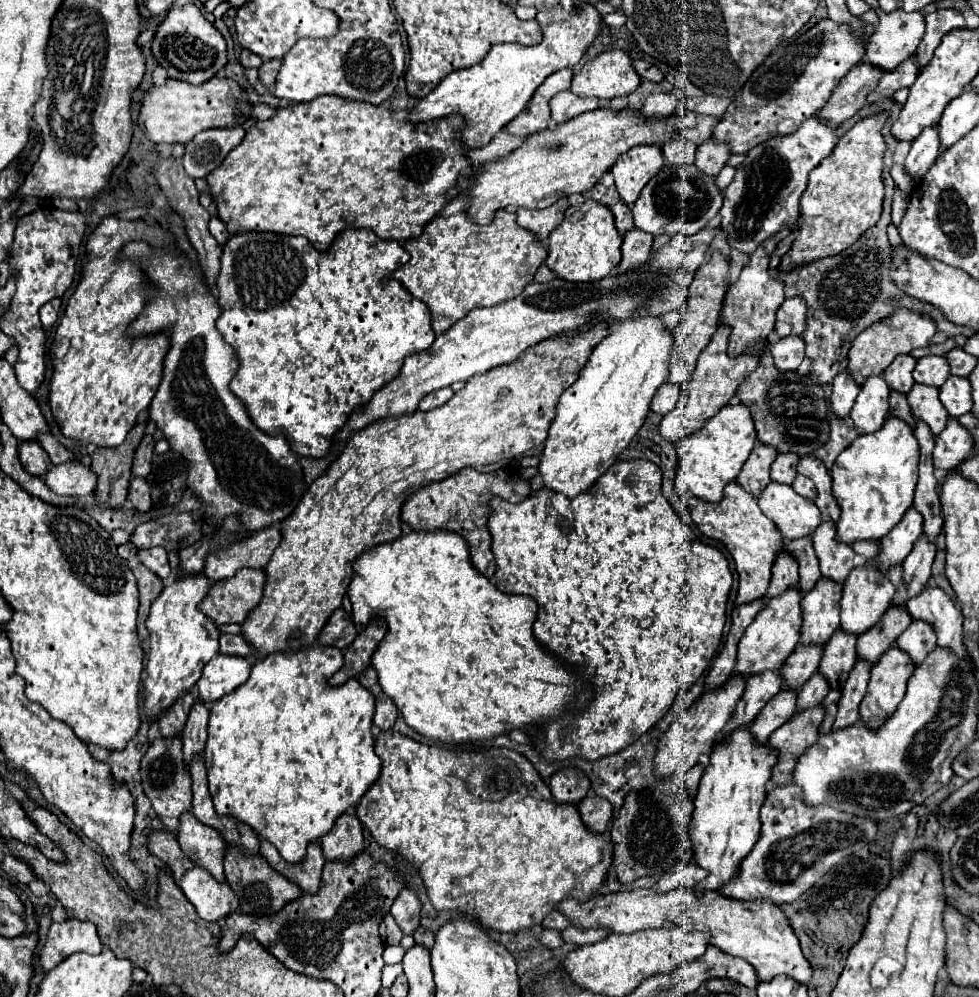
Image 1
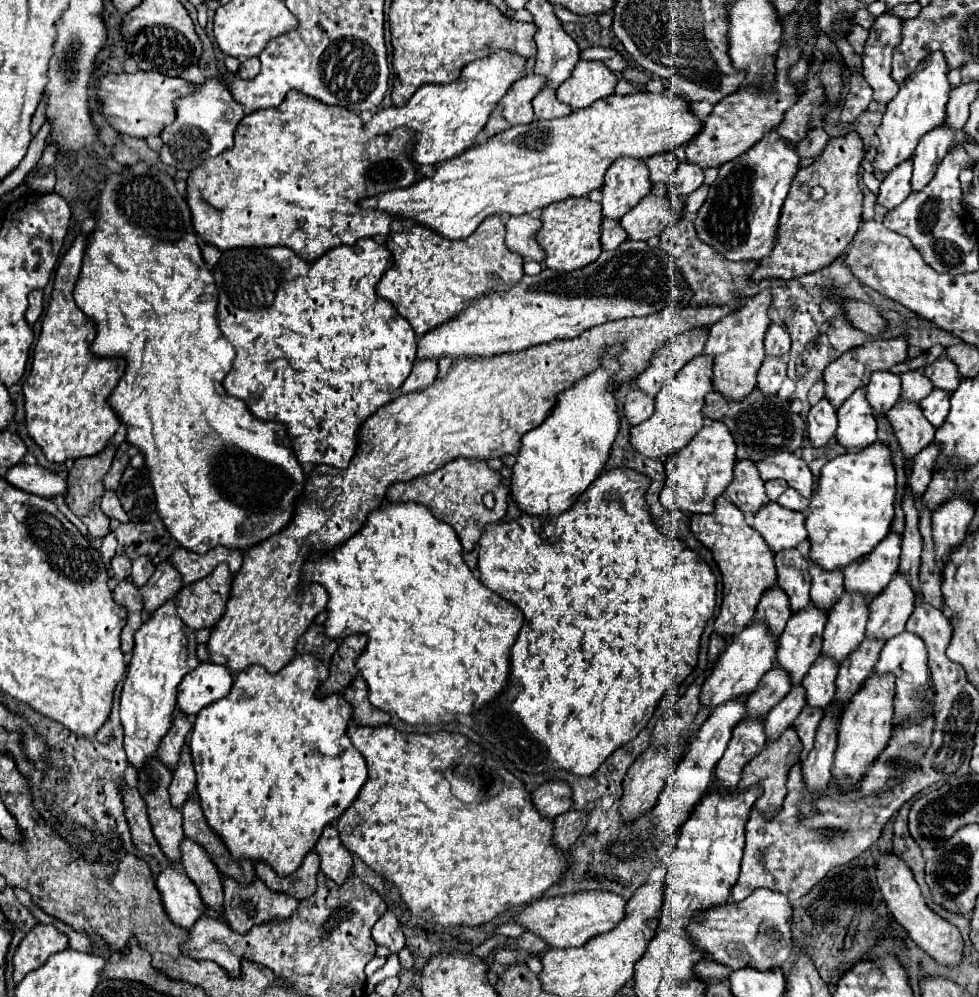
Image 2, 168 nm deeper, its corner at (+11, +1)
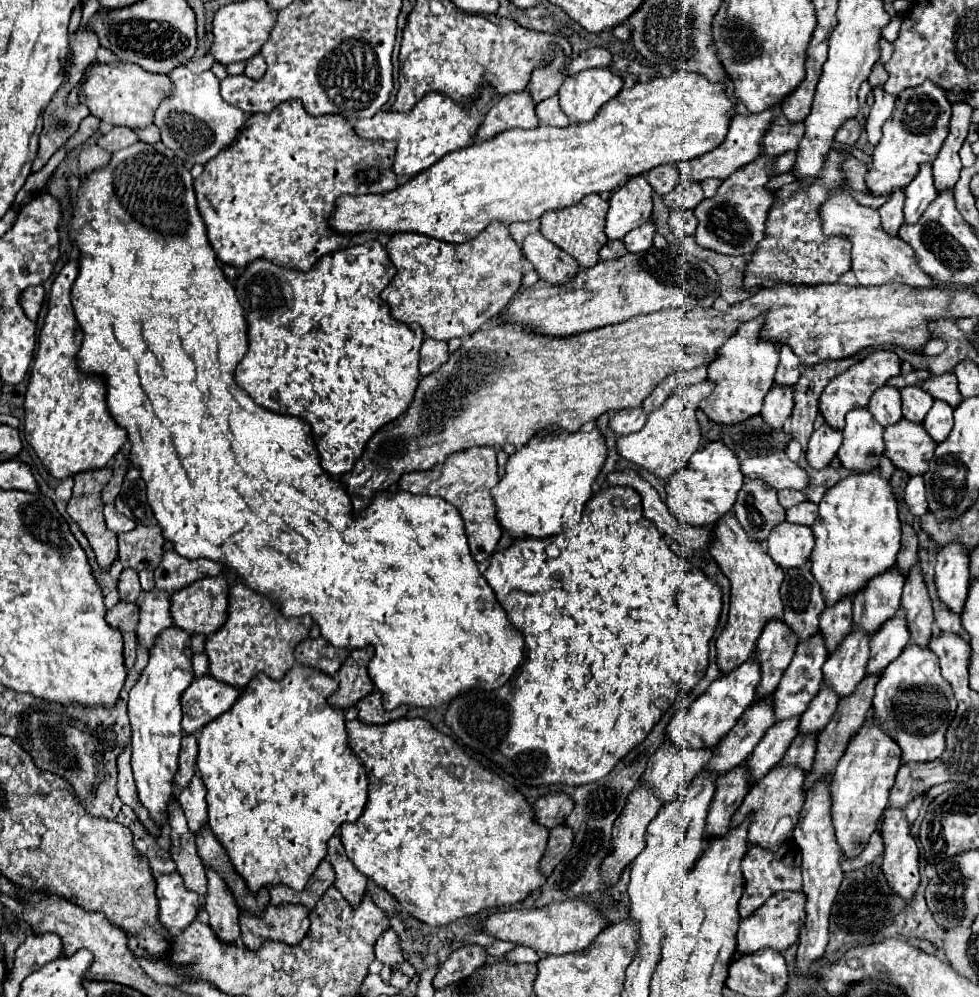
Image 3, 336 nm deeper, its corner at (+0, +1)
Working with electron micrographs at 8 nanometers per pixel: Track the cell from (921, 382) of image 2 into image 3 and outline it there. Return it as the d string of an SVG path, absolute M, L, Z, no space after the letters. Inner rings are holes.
M919 384L903 388L901 390L901 400L903 400L903 418L921 422L929 408L933 406L933 396L929 392L923 392Z

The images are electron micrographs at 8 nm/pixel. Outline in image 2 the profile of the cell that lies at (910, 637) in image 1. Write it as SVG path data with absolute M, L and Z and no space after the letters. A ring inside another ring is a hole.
M902 632L900 636L894 636L888 640L880 652L880 660L874 668L876 674L894 674L896 686L894 686L894 716L892 716L892 728L902 726L904 720L910 720L912 724L924 722L932 708L926 702L926 694L930 692L930 670L928 670L928 652L924 648L924 642L918 636L912 636L908 632Z

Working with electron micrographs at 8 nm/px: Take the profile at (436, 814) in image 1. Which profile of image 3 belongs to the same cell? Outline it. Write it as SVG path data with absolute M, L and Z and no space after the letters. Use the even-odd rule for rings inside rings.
M399 718L395 722L375 724L375 726L363 724L361 720L351 720L351 722L347 722L347 734L349 734L349 744L351 744L353 752L363 760L363 764L367 768L369 800L365 804L365 812L361 814L361 818L357 822L345 822L341 826L341 830L339 830L339 834L343 836L341 842L345 846L349 860L353 860L353 864L357 866L357 870L363 872L367 878L373 878L377 886L391 892L401 902L401 906L407 908L407 912L411 916L415 916L417 920L421 920L429 926L443 926L443 924L451 924L463 916L479 914L481 910L491 910L491 908L495 910L501 906L517 904L517 902L525 900L531 892L535 892L537 888L543 886L543 880L547 876L539 872L539 860L543 858L543 852L547 848L549 830L545 830L535 820L533 806L527 802L527 798L515 786L511 786L507 780L499 778L495 772L483 768L475 758L469 758L465 754L465 750L457 742L453 742L451 736L435 730L427 720L421 720L421 718L411 718L411 720Z

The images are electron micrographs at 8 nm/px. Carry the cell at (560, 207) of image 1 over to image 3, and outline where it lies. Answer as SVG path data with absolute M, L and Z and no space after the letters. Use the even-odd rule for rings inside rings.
M539 230L525 236L523 254L535 266L535 270L539 272L539 278L553 284L571 280L579 270L579 264L575 264L575 260L571 260L567 252L551 244Z

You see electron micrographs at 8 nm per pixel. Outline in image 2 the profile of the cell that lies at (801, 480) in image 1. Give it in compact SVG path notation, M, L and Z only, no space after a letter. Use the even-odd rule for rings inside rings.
M788 488L780 498L778 498L778 504L782 508L788 508L788 510L796 510L796 512L808 512L808 500L802 498L794 488Z

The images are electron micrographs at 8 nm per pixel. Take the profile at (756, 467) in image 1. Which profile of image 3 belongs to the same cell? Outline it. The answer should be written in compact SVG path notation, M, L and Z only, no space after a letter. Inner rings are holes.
M763 480L743 482L733 512L753 540L765 540L771 528L785 520L785 508L777 500L777 490L763 484Z

